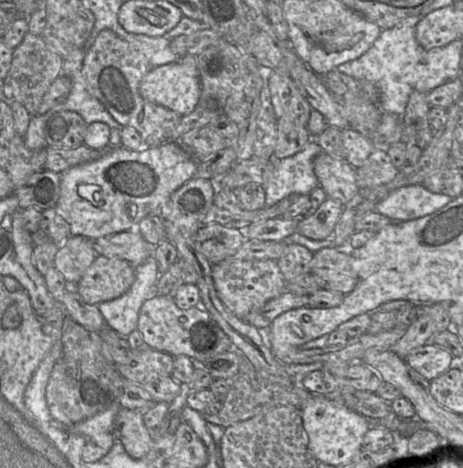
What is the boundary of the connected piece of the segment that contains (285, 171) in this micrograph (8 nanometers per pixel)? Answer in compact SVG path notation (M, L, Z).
M312 140L295 155L276 160L272 177L263 185L266 207L272 207L292 194L309 193L320 186L314 172L314 159L321 152L319 144Z

